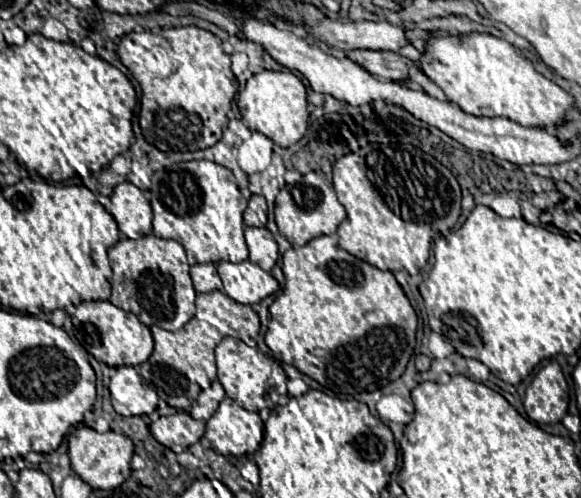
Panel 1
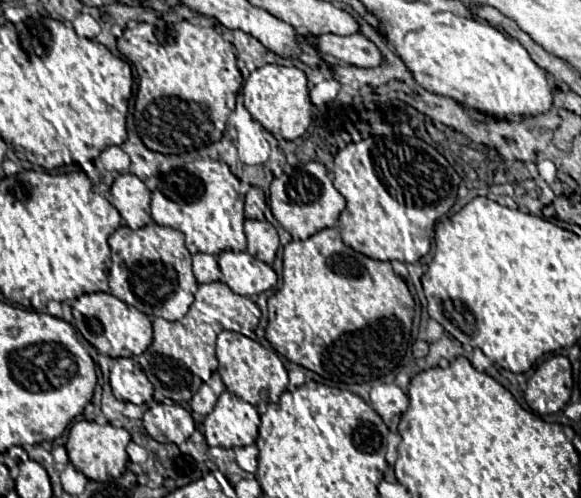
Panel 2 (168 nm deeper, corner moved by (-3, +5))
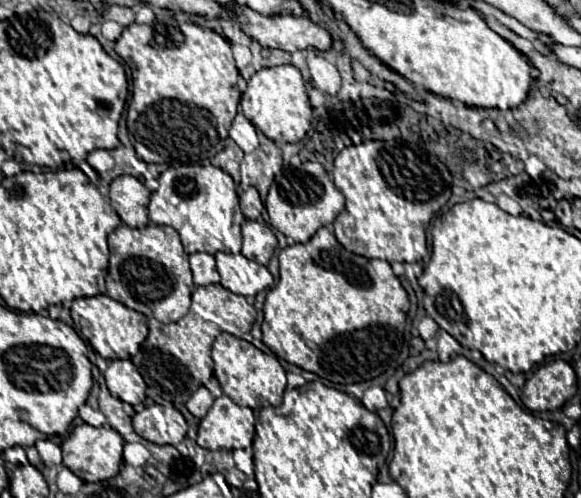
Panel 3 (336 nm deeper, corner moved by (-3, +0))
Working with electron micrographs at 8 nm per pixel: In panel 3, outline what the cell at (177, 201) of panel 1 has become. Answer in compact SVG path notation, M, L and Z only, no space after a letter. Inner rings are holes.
M171 166L159 176L159 188L151 194L149 220L165 224L179 232L187 254L193 252L241 252L241 224L243 214L233 178L217 166Z

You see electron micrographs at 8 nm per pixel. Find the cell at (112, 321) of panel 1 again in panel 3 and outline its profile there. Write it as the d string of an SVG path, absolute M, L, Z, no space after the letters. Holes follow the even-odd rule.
M99 294L99 296L91 296L91 298L77 298L73 300L71 306L71 318L73 318L73 328L77 330L77 334L85 340L89 340L89 344L105 358L105 360L117 360L117 358L133 358L143 340L147 338L149 330L147 330L147 318L135 310L129 310L127 306L123 306L121 302Z

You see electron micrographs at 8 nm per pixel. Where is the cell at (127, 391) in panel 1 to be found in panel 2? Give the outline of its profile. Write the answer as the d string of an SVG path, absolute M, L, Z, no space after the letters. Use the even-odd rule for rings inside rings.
M135 357L115 359L110 370L110 386L117 399L143 405L153 399L153 385L147 375L139 369Z

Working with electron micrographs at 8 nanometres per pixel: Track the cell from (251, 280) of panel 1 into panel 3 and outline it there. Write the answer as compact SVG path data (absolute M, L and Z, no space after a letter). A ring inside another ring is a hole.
M217 252L217 270L221 274L221 286L239 296L255 296L257 292L273 286L273 276L269 270L245 258L243 254L225 254Z

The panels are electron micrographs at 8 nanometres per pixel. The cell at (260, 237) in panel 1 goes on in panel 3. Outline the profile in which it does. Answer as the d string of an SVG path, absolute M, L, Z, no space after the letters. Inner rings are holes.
M245 220L241 230L243 230L241 254L245 258L251 258L251 260L267 266L275 252L275 246L277 246L277 238L275 238L273 230L267 224L251 222L251 220Z

